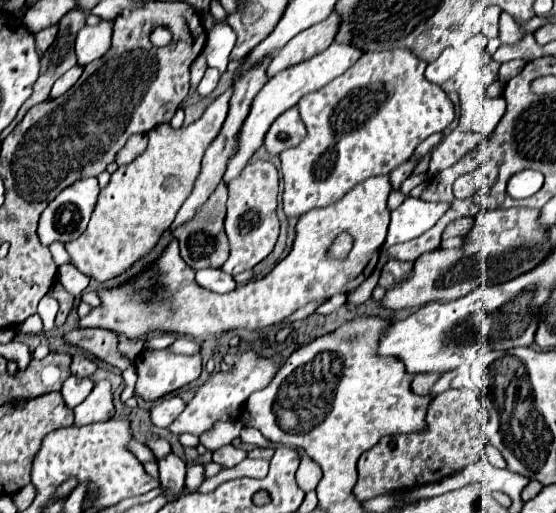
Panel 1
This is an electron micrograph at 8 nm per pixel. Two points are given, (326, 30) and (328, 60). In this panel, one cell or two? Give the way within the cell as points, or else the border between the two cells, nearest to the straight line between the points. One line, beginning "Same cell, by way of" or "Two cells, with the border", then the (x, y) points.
Two cells, with the border (290, 68), (327, 50), (330, 44), (333, 44), (335, 41)

